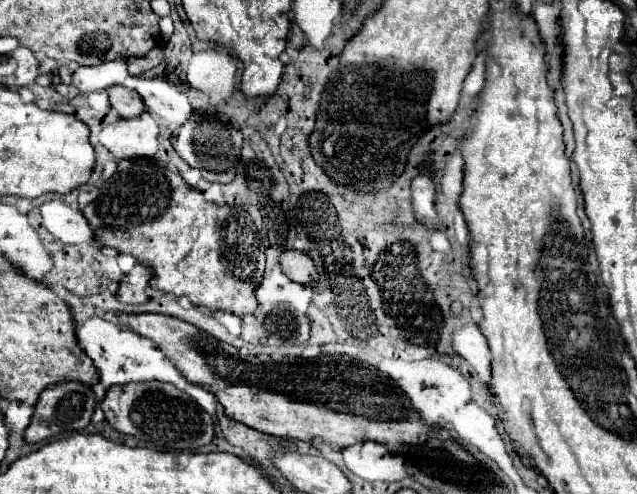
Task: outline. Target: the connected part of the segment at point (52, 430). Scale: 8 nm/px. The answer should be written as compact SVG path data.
M63 382L53 388L47 388L41 392L41 396L35 404L31 424L25 432L25 440L31 444L37 444L37 442L51 440L51 438L63 438L63 434L67 434L71 430L83 430L91 420L93 408L95 408L93 390L79 382Z

